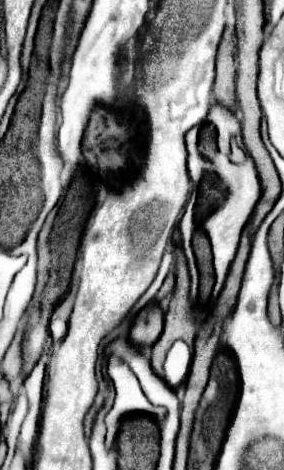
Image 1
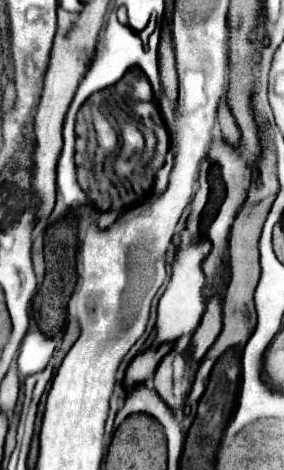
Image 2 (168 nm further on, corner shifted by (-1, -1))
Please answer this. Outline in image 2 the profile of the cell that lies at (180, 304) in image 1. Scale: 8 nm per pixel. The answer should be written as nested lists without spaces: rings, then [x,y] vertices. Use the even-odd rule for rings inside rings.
[[[172,351],[168,357],[164,357],[164,363],[160,363],[160,367],[156,369],[154,389],[156,389],[156,393],[160,395],[160,399],[162,399],[172,411],[178,411],[178,409],[182,407],[184,395],[186,395],[188,391],[182,391],[182,397],[174,397],[174,391],[172,391],[172,387],[174,387],[174,379],[172,379],[172,373],[174,373],[172,361],[174,361],[174,357],[176,357],[176,351]]]

